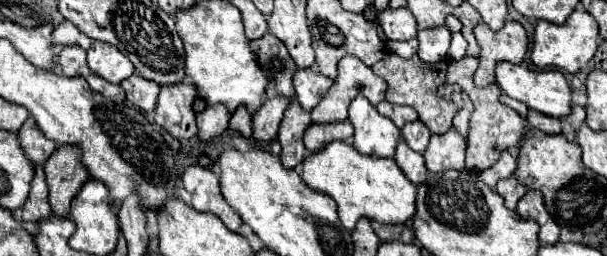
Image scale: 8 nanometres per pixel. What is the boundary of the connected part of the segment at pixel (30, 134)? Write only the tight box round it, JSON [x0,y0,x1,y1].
[17,117,57,165]

